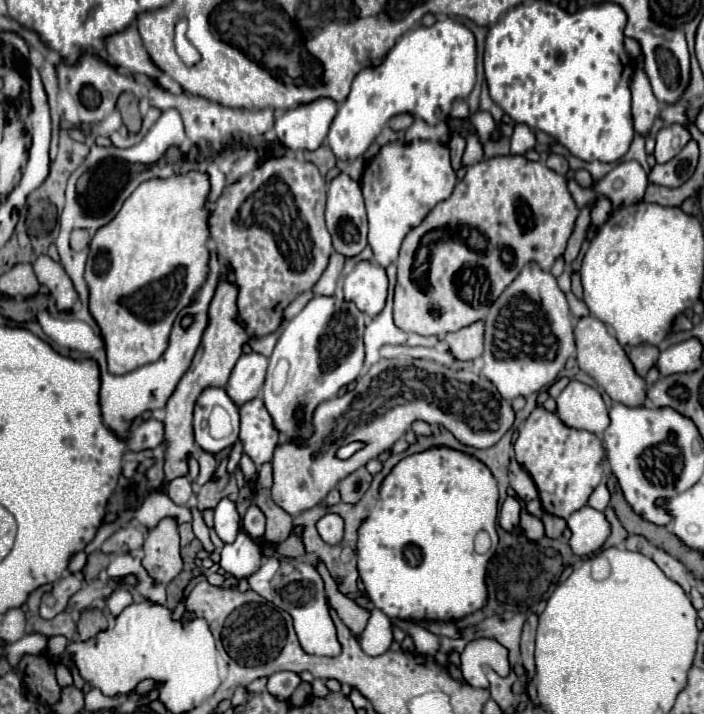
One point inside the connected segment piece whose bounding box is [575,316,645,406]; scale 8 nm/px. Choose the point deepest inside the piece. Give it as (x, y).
(598, 353)

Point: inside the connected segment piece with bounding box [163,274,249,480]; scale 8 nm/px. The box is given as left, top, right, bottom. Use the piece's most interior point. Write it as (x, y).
(223, 340)

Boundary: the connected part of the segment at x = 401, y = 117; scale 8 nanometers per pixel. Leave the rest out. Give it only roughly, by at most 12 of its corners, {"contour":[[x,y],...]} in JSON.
{"contour":[[397,114],[389,120],[393,130],[407,130],[413,124],[411,114]]}

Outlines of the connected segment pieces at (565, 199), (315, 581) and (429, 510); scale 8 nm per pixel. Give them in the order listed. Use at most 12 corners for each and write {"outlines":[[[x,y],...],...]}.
{"outlines":[[[475,162],[409,230],[405,332],[483,320],[579,208],[545,164]],[[271,556],[251,590],[291,614],[301,648],[341,654],[311,562]],[[447,446],[403,458],[359,526],[391,620],[487,602],[499,484]]]}

